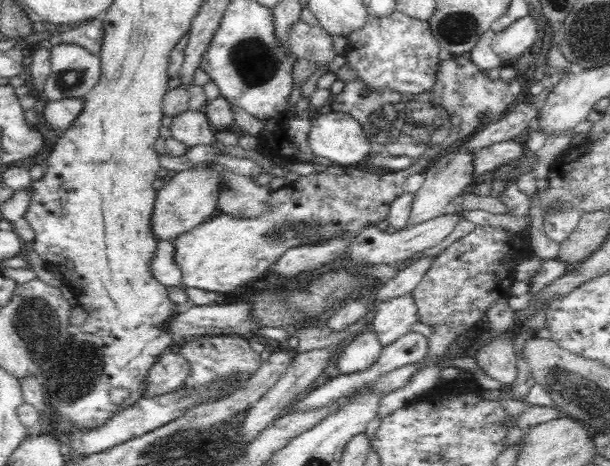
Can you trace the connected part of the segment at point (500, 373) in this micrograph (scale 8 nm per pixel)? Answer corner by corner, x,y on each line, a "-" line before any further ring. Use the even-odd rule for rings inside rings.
504,331
493,337
479,348
474,356
485,374
507,385
511,385
517,378
516,353
511,334

